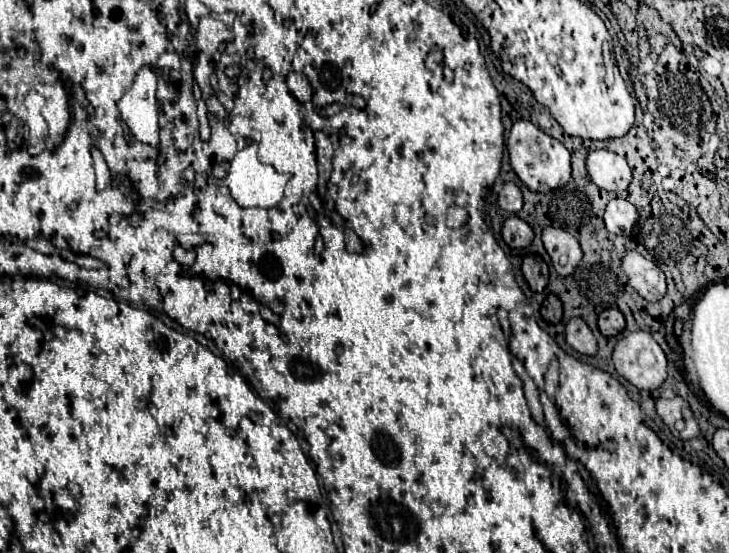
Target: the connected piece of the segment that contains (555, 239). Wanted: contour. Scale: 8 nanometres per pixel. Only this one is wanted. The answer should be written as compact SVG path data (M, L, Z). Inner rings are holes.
M547 226L543 230L541 238L543 238L543 246L545 246L547 254L551 256L551 262L553 262L553 268L557 270L557 274L569 276L583 256L577 240L573 236L569 236L565 230L553 228L553 226ZM563 256L567 256L567 262L561 262Z

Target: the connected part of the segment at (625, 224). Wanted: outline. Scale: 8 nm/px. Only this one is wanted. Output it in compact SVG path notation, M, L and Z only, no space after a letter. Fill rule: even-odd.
M613 198L613 200L609 200L603 218L605 218L605 226L611 234L623 236L633 230L639 214L637 214L637 208L633 204L629 204L627 200Z

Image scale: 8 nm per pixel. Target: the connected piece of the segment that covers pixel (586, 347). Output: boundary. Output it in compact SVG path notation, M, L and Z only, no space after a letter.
M573 318L569 320L569 324L565 326L565 342L577 350L579 354L595 354L597 352L597 340L591 334L589 326L581 320L581 318Z

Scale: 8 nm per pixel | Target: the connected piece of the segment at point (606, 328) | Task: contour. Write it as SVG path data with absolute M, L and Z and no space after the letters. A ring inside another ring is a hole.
M609 308L609 310L603 310L599 314L597 326L599 326L599 332L603 336L617 336L625 328L625 318L617 308Z

